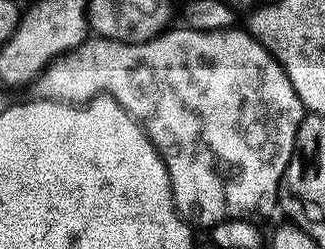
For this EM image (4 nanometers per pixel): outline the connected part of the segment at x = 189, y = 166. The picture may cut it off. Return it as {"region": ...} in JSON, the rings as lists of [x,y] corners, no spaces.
{"region":[[[189,27],[183,29],[169,28],[158,34],[154,39],[142,43],[126,43],[115,41],[95,35],[89,36],[78,47],[74,47],[68,53],[62,53],[53,58],[38,77],[31,82],[35,96],[42,101],[58,101],[61,103],[87,103],[96,100],[97,97],[106,96],[117,101],[133,119],[144,129],[144,134],[150,139],[152,146],[158,151],[158,155],[164,161],[166,171],[170,175],[174,203],[180,216],[193,226],[216,226],[223,221],[238,220],[240,218],[256,219],[257,216],[268,217],[272,212],[277,212],[279,185],[287,164],[290,163],[291,153],[294,151],[295,133],[302,123],[306,110],[298,99],[286,71],[266,51],[266,47],[259,45],[243,28],[231,27],[218,30],[196,30]]]}

